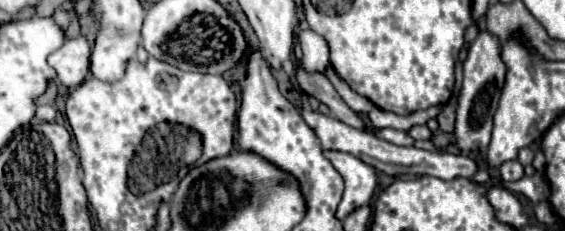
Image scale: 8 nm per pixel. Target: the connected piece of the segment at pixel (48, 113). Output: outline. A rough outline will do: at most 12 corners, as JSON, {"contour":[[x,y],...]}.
{"contour":[[38,106],[34,116],[40,122],[54,122],[56,108]]}

